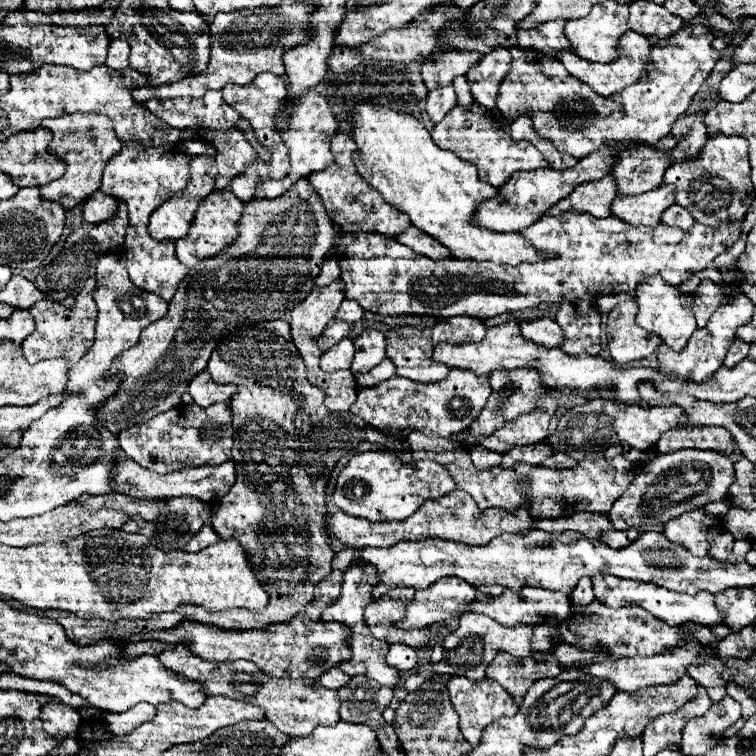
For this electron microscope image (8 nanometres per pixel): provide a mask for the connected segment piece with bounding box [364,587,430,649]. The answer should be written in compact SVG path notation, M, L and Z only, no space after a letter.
M402 587L402 589L392 589L378 601L370 603L366 607L366 623L376 639L382 639L390 645L394 643L404 643L414 649L424 649L430 645L429 630L423 628L420 630L404 630L394 627L396 621L404 619L406 605L414 597L414 589Z

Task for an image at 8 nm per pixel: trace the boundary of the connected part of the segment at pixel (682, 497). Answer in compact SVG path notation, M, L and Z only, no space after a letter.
M682 449L668 455L656 455L630 483L626 493L614 503L608 513L614 529L644 529L664 525L672 517L686 513L688 509L704 507L712 501L726 497L728 487L734 481L734 463L730 457L716 451Z

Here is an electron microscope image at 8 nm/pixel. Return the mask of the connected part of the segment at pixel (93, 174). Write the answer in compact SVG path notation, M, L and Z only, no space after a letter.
M98 115L68 117L68 129L62 129L62 131L68 131L68 137L66 133L60 133L60 137L54 137L48 151L66 163L66 173L60 179L50 181L48 185L42 185L40 197L48 201L56 201L64 205L66 211L72 211L76 205L84 203L94 191L100 189L104 165L110 161L110 157L122 151L122 143L116 137L114 125L108 117L98 117Z

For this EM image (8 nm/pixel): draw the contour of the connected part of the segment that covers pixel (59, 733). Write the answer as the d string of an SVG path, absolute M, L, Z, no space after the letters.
M52 701L50 705L46 705L42 709L40 719L42 719L44 731L56 741L64 741L64 737L68 737L70 733L76 733L82 721L74 707L68 707L58 701Z

